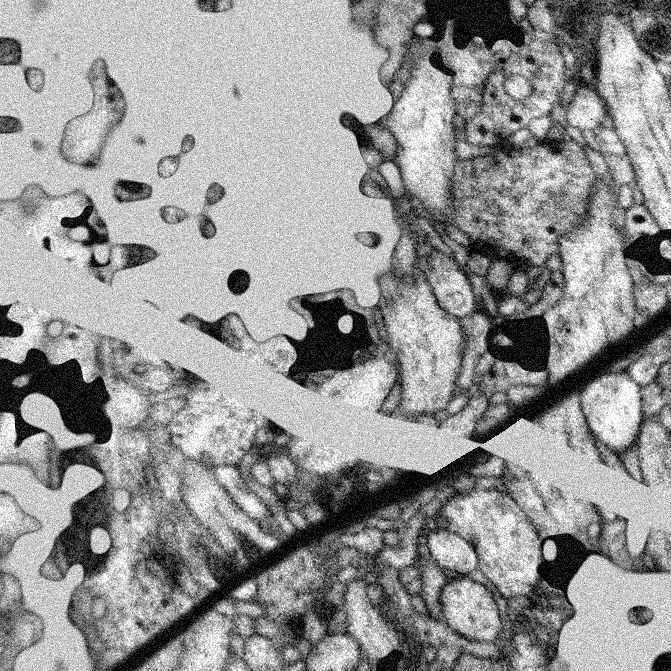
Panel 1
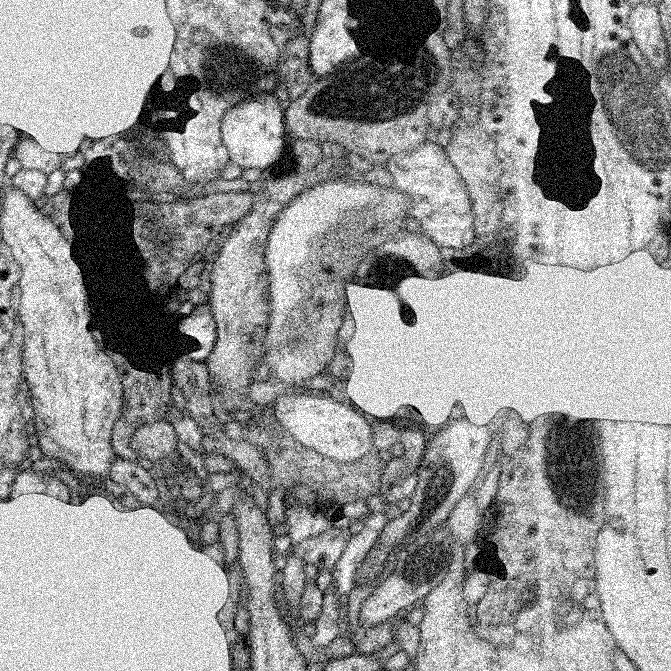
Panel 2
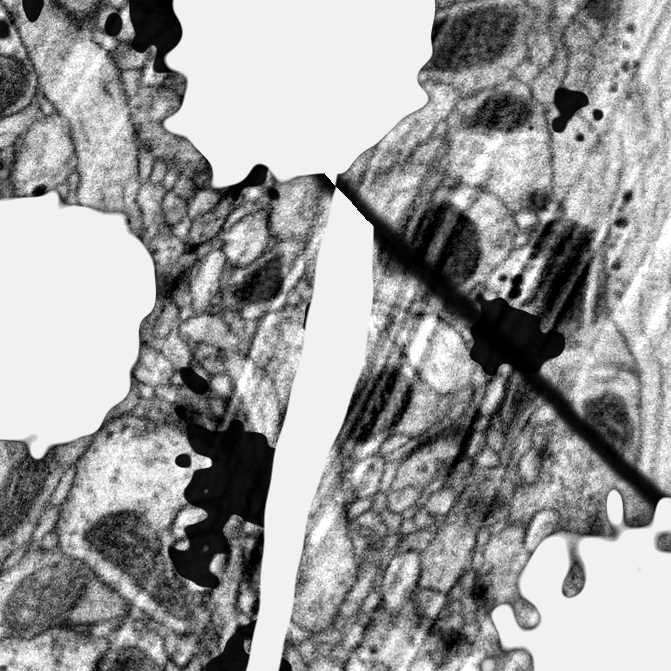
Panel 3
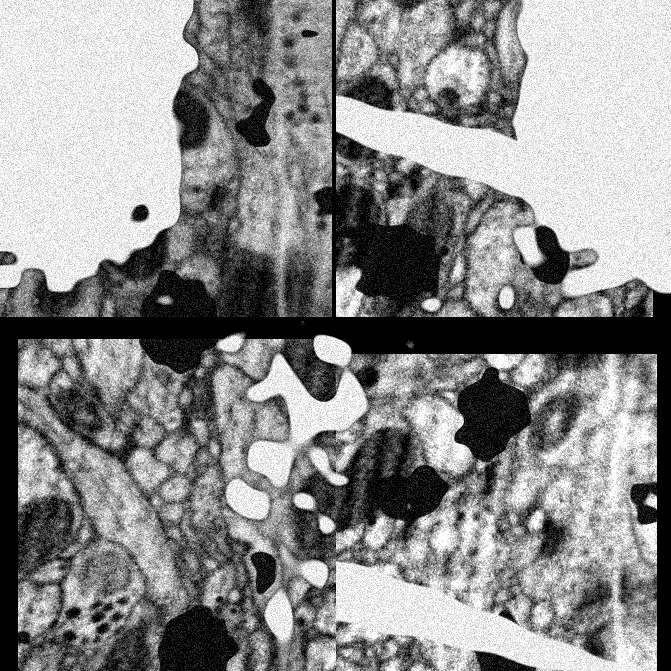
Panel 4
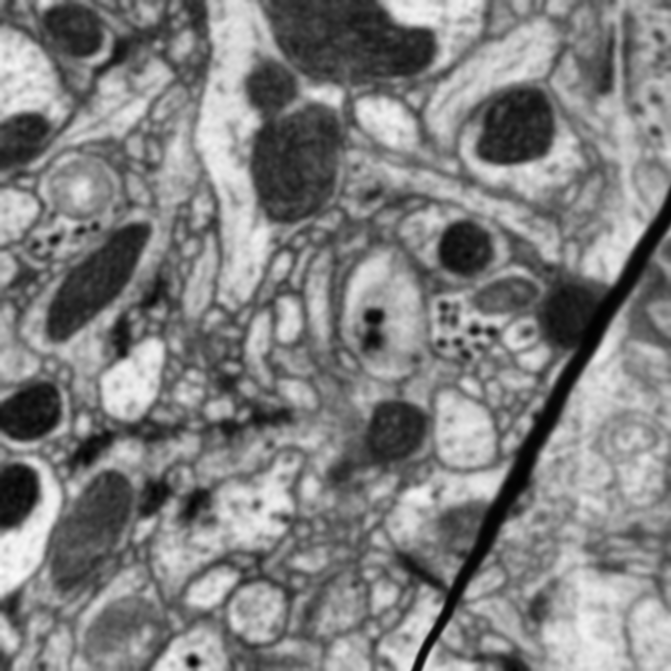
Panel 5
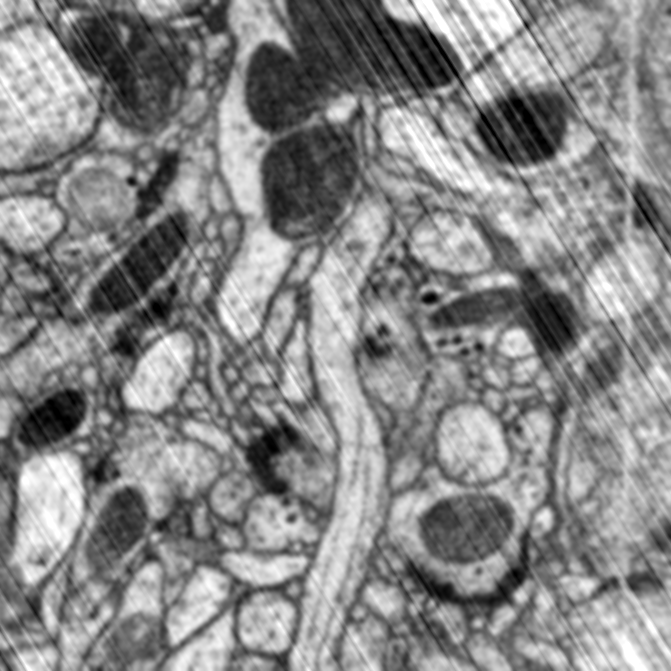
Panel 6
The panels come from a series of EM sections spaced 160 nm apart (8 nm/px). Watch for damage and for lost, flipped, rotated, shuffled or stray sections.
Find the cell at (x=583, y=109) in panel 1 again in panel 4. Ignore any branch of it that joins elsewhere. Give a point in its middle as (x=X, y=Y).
(x=178, y=451)

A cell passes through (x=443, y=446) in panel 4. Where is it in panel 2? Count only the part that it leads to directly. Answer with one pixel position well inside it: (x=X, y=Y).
(x=336, y=430)

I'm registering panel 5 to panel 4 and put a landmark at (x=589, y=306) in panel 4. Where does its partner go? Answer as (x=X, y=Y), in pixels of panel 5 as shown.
(x=263, y=596)

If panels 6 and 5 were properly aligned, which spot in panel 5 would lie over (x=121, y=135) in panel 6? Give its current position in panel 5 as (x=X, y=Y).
(x=104, y=123)

